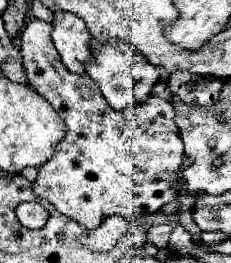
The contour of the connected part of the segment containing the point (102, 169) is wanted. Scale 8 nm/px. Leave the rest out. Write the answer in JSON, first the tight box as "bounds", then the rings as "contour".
{"bounds":[19,17,185,229],"contour":[[[33,17],[25,23],[19,37],[23,67],[27,79],[31,81],[31,87],[51,103],[51,107],[57,111],[57,115],[67,127],[65,137],[59,141],[55,155],[45,165],[39,167],[33,191],[39,197],[47,199],[51,205],[55,205],[59,213],[73,217],[75,221],[79,221],[79,225],[87,229],[95,229],[101,223],[101,219],[109,215],[121,215],[133,223],[137,217],[155,213],[167,201],[177,199],[181,195],[181,187],[177,183],[181,181],[179,169],[183,165],[181,161],[185,159],[185,153],[181,149],[183,141],[179,137],[179,129],[173,121],[175,111],[171,103],[161,97],[149,95],[133,109],[125,111],[111,109],[103,95],[99,95],[95,83],[91,83],[89,75],[75,75],[63,67],[61,57],[51,41],[51,31],[53,31],[51,23]]]}

